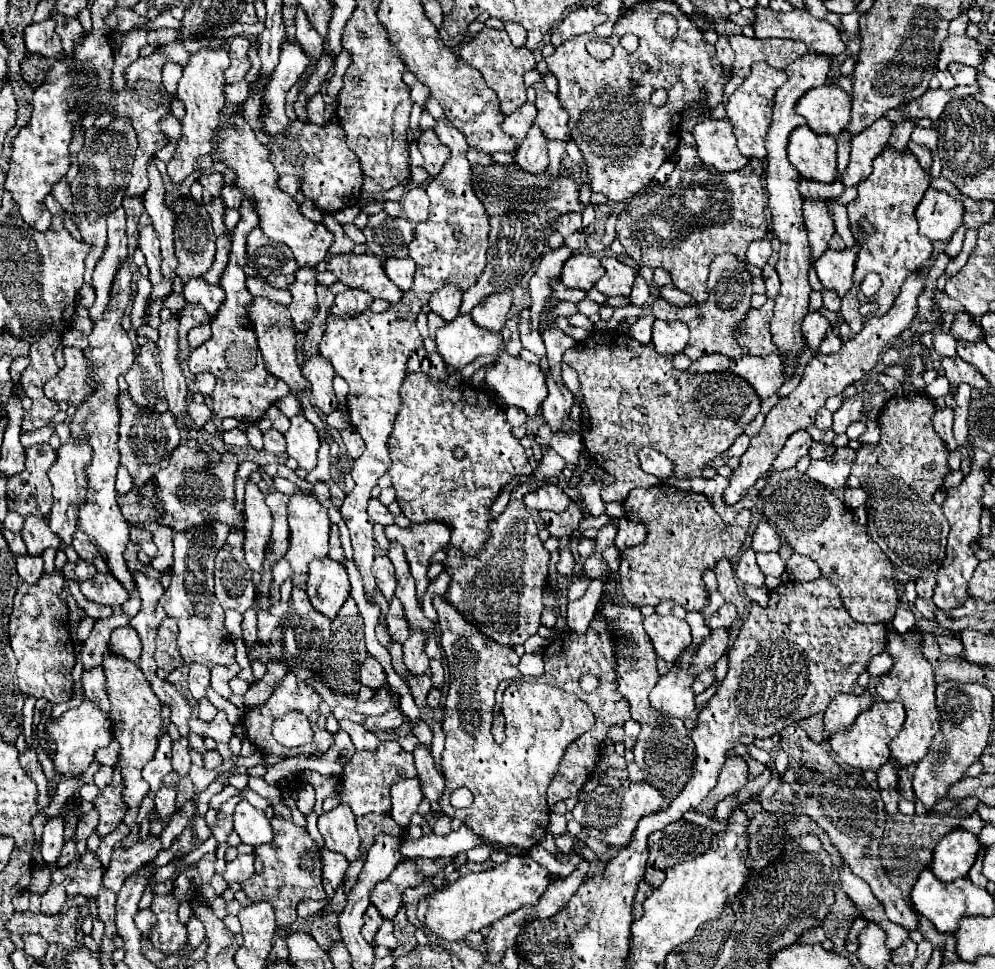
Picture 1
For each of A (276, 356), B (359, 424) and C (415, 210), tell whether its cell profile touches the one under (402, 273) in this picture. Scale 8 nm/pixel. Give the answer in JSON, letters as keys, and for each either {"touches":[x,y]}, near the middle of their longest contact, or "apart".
{"A":"apart","B":{"touches":[413,273]},"C":"apart"}

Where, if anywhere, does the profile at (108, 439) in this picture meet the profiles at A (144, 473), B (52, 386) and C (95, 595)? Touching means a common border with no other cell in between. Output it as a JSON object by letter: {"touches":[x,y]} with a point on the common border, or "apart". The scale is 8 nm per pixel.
{"A":{"touches":[118,428]},"B":{"touches":[94,377]},"C":{"touches":[120,583]}}

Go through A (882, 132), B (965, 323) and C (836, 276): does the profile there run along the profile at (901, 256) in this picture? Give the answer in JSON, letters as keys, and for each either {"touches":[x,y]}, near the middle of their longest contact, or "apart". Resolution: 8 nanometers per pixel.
{"A":{"touches":[871,165]},"B":"apart","C":{"touches":[853,268]}}

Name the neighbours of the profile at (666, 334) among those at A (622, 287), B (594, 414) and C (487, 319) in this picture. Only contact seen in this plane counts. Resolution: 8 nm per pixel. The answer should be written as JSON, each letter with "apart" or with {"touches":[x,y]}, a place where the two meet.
{"A":"apart","B":{"touches":[659,353]},"C":"apart"}

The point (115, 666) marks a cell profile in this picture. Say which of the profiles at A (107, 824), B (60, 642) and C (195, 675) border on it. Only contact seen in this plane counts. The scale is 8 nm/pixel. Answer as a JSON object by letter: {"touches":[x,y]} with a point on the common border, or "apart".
{"A":{"touches":[123,801]},"B":"apart","C":"apart"}

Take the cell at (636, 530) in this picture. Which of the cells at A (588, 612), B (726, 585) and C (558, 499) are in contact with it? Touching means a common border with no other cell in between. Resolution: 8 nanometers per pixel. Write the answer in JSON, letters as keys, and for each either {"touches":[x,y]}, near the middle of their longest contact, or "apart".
{"A":"apart","B":"apart","C":"apart"}

